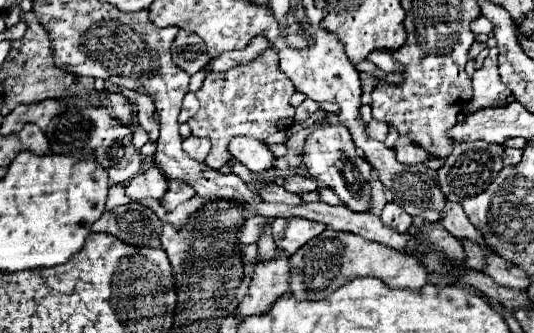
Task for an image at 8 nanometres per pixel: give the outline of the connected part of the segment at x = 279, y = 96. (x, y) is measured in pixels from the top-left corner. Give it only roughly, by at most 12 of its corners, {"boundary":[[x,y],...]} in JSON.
{"boundary":[[267,48],[251,64],[207,74],[187,120],[211,140],[219,170],[229,142],[289,128],[295,86]]}

